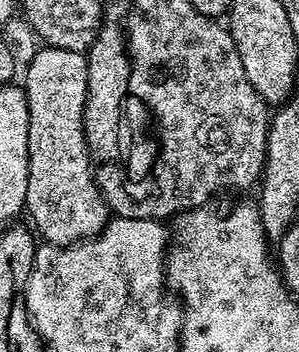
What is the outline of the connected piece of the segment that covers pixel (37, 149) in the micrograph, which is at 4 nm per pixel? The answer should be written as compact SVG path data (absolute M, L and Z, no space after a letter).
M41 47L41 50L29 61L29 66L25 69L25 81L23 88L27 95L27 107L29 108L29 130L27 131L27 147L29 148L29 174L27 175L27 199L25 209L27 217L33 220L32 228L39 234L40 240L50 245L60 245L68 247L83 241L90 240L97 236L111 220L111 210L109 204L105 202L105 196L101 193L101 188L97 185L95 176L95 166L89 155L89 144L85 138L85 100L89 95L89 59L85 53L76 53L66 49L50 49Z

